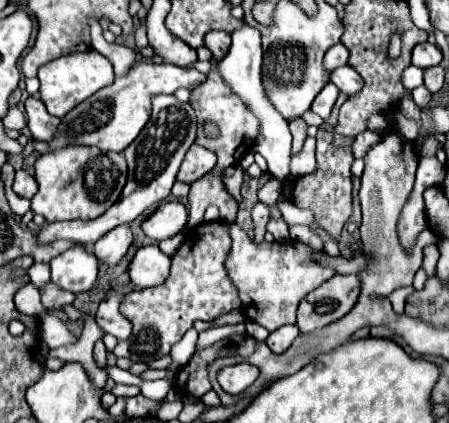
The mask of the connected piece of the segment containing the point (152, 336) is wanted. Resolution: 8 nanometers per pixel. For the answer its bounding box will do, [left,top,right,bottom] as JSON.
[113,222,241,362]

